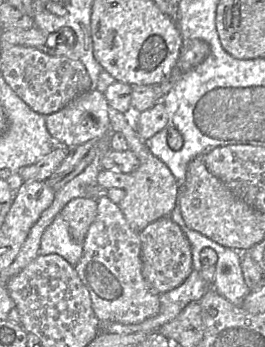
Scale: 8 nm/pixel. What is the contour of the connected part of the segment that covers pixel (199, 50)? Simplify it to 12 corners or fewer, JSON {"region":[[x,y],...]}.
{"region":[[201,39],[183,41],[171,76],[160,83],[163,97],[182,75],[210,52]]}

